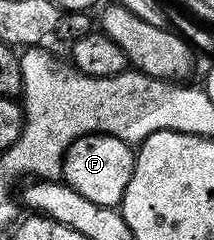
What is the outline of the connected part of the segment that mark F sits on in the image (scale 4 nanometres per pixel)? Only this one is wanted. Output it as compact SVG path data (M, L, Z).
M89 133L73 141L66 149L62 157L61 180L84 195L84 199L100 203L100 207L112 209L121 206L128 179L132 179L134 154L131 142L121 141L107 133Z

